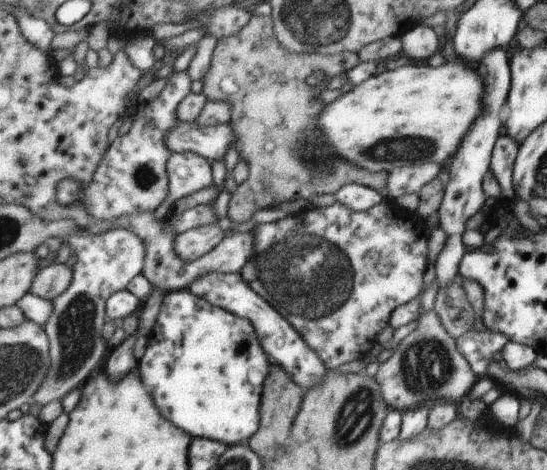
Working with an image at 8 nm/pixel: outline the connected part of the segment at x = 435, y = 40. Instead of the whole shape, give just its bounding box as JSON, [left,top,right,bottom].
[401,25,440,61]

